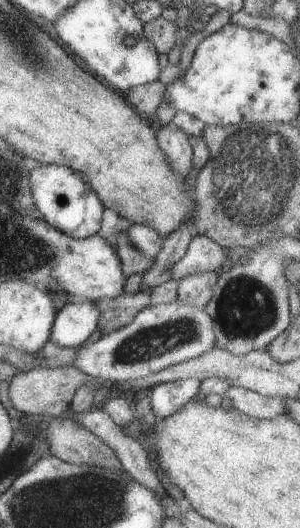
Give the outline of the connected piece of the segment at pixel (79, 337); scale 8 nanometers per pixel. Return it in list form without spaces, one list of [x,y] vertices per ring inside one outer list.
[[[71,300],[57,313],[50,341],[59,347],[81,347],[98,329],[101,312],[91,300]]]

